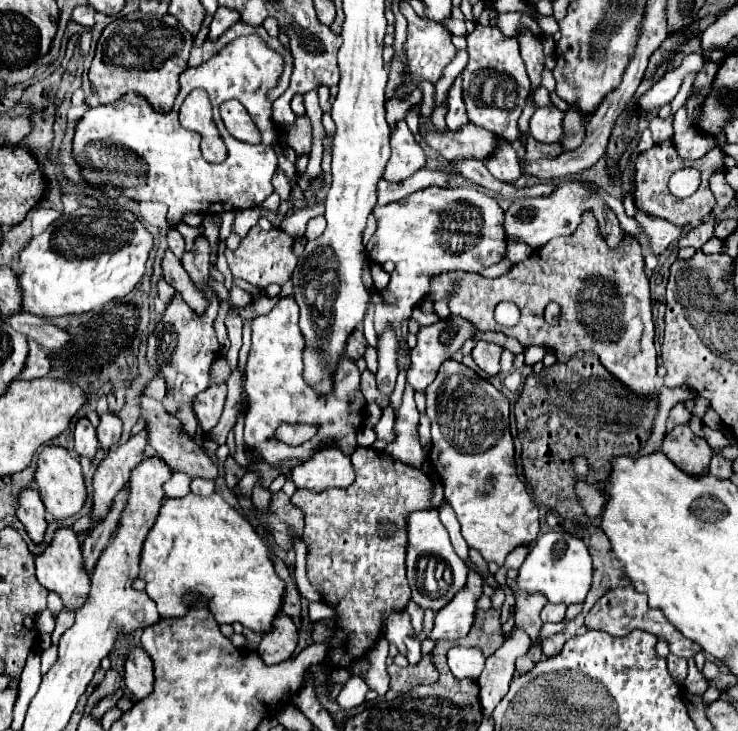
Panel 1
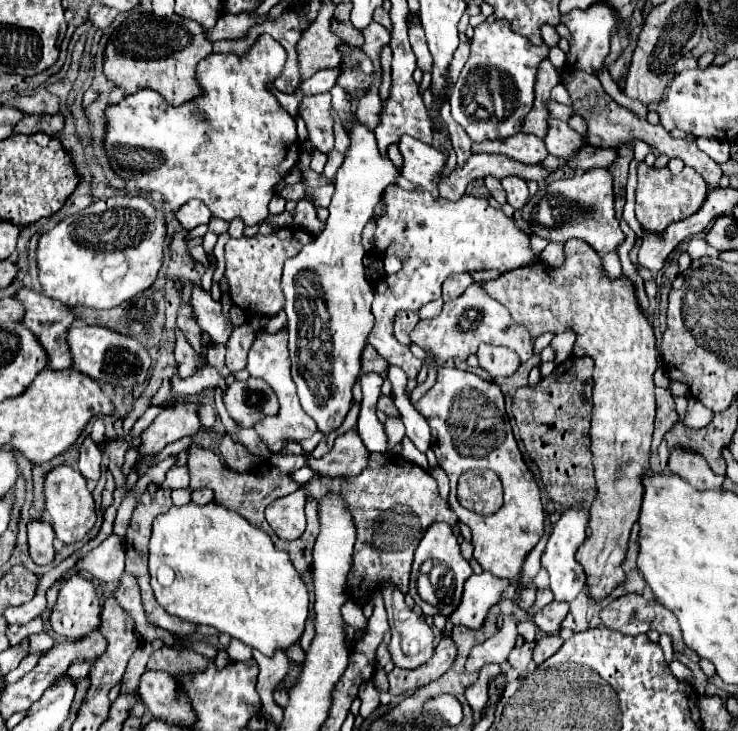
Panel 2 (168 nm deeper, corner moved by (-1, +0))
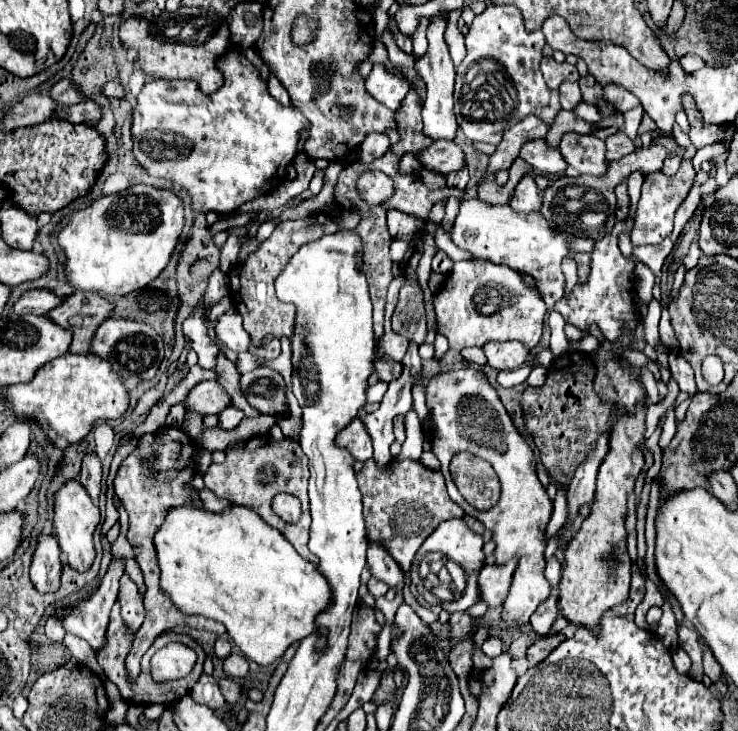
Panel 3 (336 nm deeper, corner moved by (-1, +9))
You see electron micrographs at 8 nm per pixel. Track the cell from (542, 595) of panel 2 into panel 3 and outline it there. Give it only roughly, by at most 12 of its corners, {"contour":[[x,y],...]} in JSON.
{"contour":[[555,557],[547,561],[545,579],[551,589],[561,581],[561,565]]}

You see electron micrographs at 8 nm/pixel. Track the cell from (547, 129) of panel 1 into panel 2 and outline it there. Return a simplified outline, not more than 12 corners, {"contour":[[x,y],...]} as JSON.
{"contour":[[549,120],[545,146],[569,162],[585,138],[567,122]]}

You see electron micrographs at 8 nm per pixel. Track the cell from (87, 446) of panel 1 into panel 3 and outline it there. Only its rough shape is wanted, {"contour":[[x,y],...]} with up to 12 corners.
{"contour":[[95,453],[83,457],[81,485],[97,499],[101,461]]}

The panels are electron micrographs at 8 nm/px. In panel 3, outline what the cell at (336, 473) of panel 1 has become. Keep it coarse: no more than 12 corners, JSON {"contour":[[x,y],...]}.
{"contour":[[357,417],[335,445],[361,463],[373,455],[369,433]]}

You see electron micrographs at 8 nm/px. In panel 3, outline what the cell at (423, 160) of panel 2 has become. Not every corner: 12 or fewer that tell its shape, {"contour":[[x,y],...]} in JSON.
{"contour":[[435,141],[417,153],[421,167],[451,173],[465,165],[455,141]]}

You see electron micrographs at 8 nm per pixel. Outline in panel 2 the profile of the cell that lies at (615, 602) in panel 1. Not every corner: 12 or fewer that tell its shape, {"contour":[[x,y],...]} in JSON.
{"contour":[[639,594],[601,612],[607,628],[631,636],[667,632],[685,644],[675,614]]}

